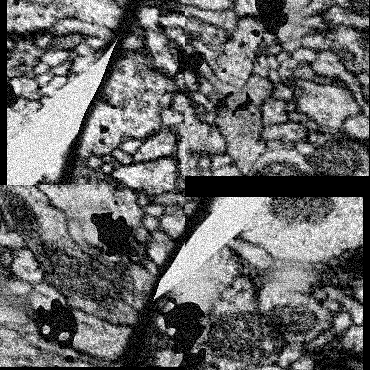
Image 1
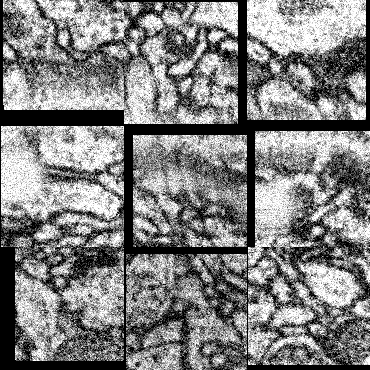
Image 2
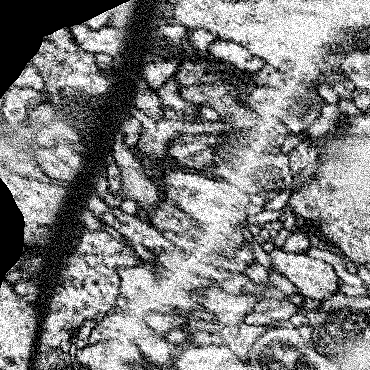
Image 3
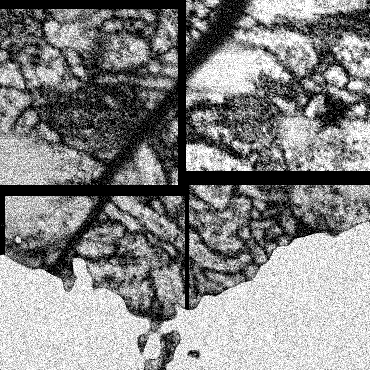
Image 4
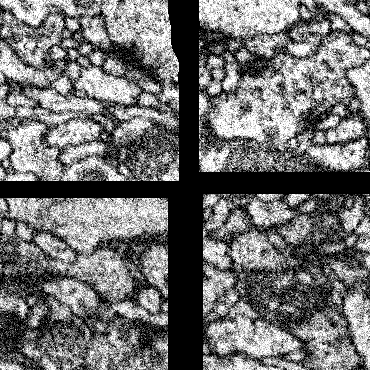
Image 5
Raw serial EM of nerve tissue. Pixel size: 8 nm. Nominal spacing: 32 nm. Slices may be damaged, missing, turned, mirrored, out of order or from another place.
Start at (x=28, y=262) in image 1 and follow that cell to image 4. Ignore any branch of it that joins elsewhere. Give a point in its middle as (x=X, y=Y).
(x=26, y=124)

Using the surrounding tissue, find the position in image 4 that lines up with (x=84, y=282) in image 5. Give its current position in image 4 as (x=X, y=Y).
(x=262, y=53)

